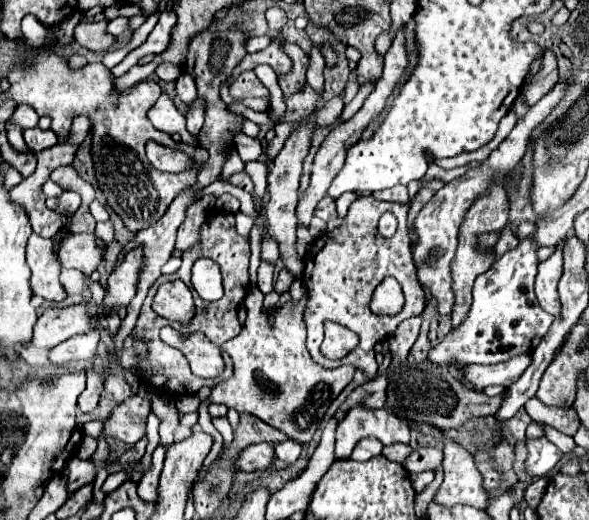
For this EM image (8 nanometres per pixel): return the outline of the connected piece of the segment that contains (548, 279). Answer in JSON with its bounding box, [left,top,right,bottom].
[536,239,566,315]

